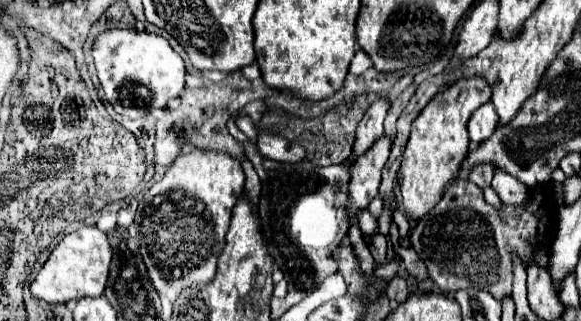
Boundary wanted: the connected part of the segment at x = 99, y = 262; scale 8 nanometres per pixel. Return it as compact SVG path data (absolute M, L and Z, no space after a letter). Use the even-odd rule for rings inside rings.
M82 227L66 235L56 245L48 261L42 265L42 269L30 283L30 291L34 297L44 299L48 303L66 303L70 299L100 297L108 281L110 263L112 263L112 247L108 243L108 237L98 227Z

